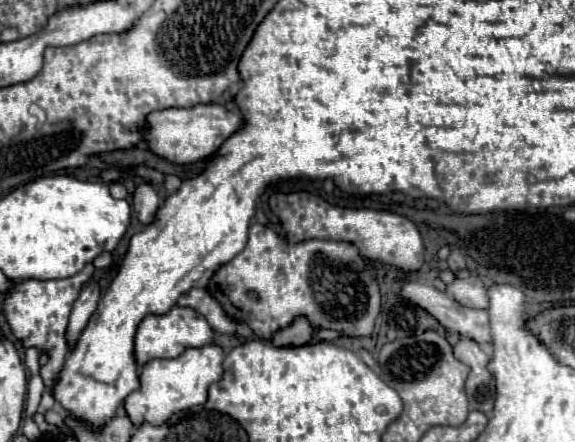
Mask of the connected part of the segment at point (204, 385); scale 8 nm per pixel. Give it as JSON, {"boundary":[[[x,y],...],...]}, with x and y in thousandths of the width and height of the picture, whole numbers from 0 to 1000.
{"boundary":[[[365,774],[351,787],[323,787],[313,805],[299,814],[261,814],[243,846],[243,878],[219,896],[216,923],[233,959],[247,959],[250,950],[278,964],[299,937],[323,928],[330,919],[348,919],[362,900],[365,869],[386,860],[390,851],[390,792]]]}

